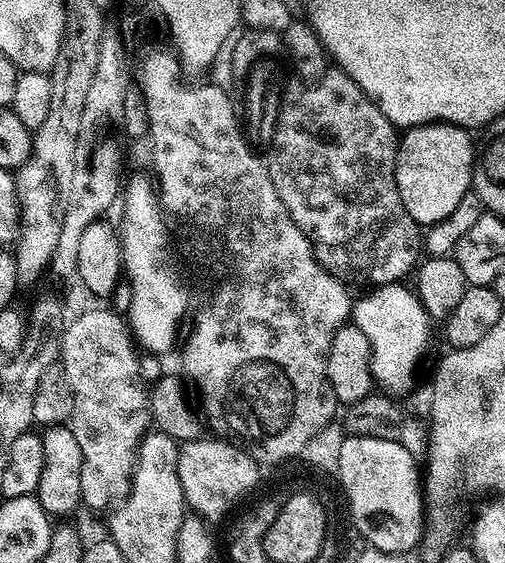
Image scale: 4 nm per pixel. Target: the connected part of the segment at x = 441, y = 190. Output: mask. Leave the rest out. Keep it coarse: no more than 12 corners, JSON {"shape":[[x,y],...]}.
{"shape":[[462,126],[399,138],[401,204],[420,227],[445,220],[473,186]]}

